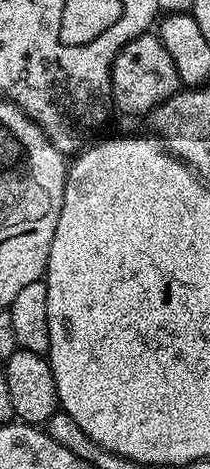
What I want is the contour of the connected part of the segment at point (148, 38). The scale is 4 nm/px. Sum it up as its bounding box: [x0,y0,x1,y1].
[110,31,180,118]

